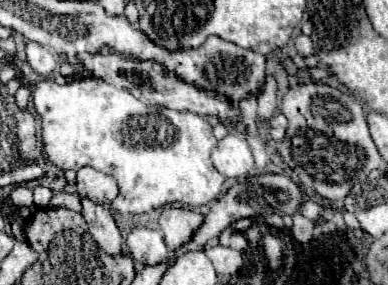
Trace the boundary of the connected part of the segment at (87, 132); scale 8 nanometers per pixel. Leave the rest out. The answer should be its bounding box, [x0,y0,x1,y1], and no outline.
[33,78,225,214]

